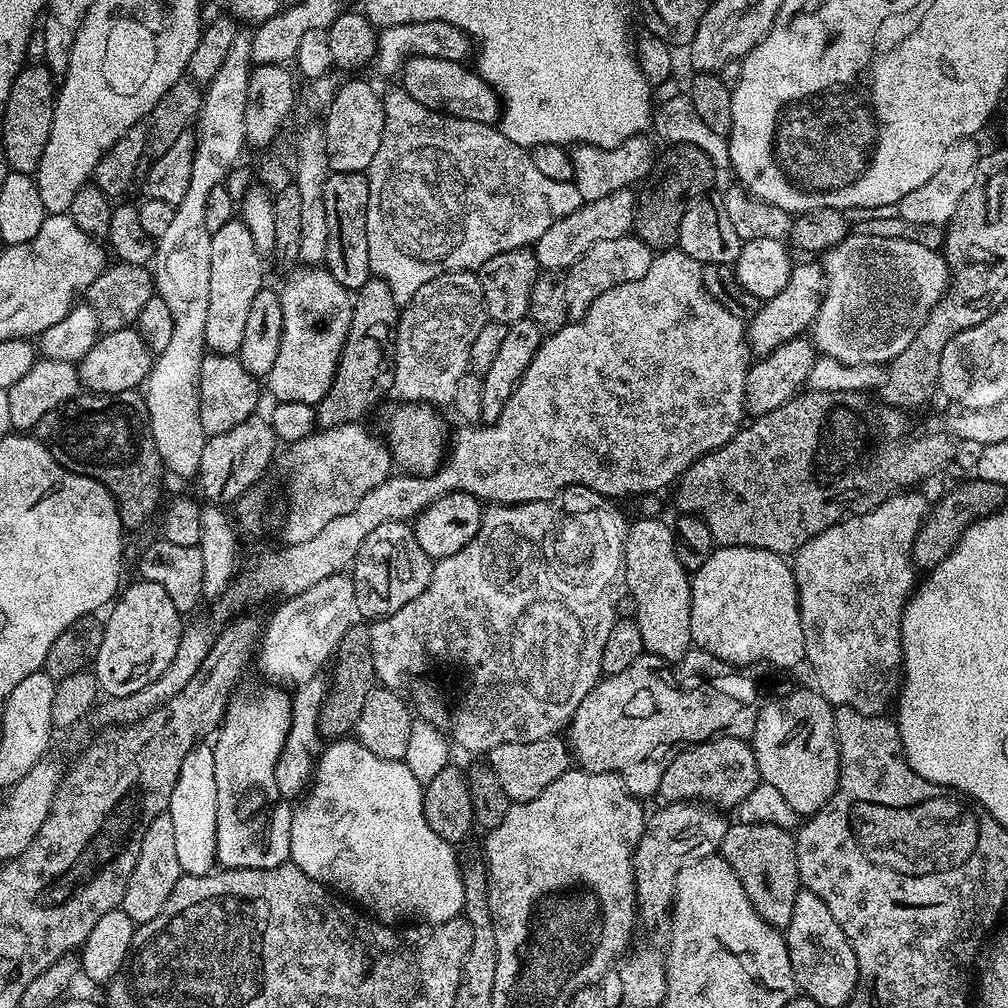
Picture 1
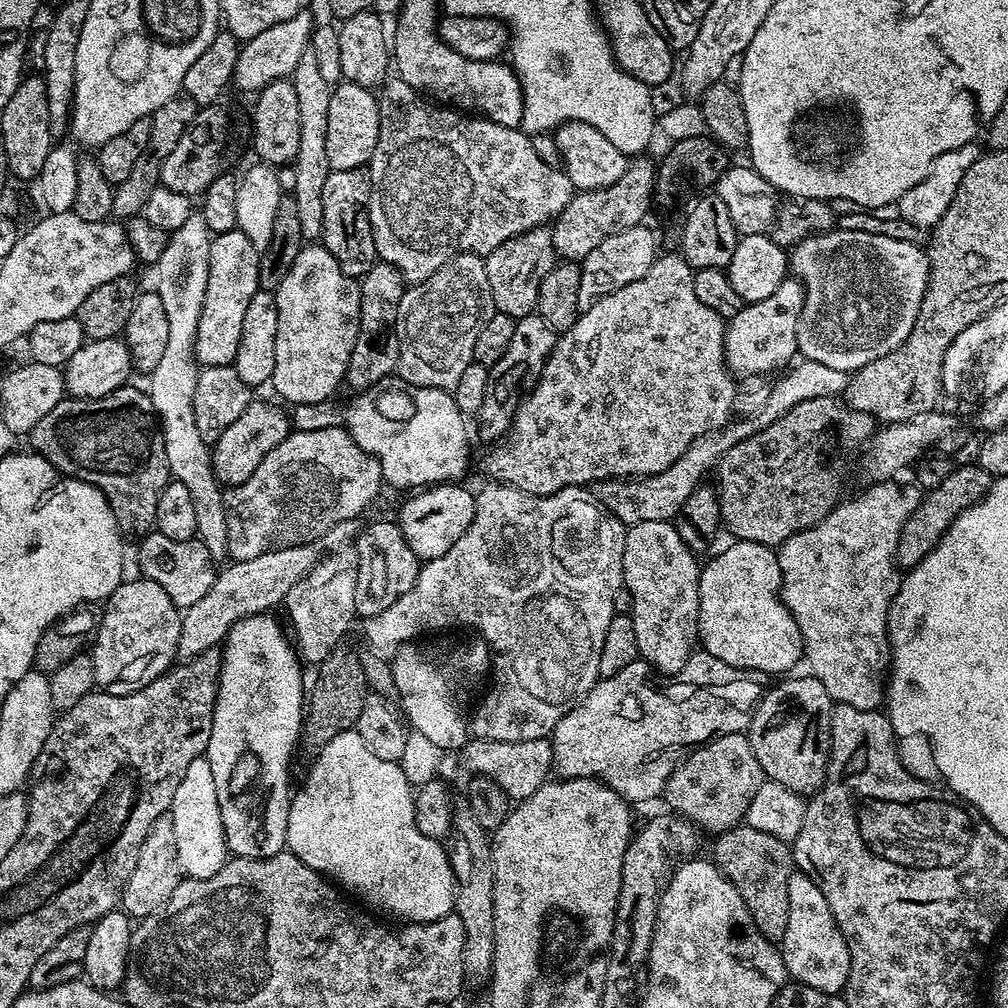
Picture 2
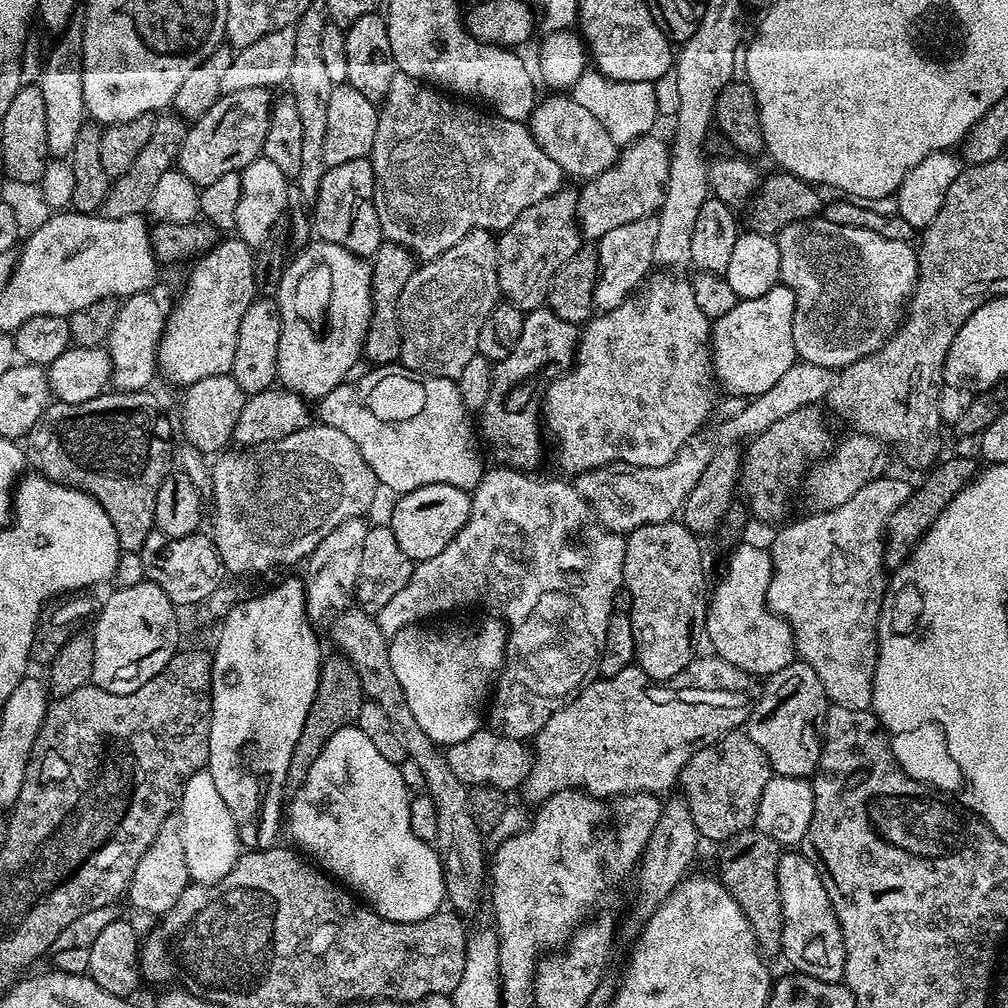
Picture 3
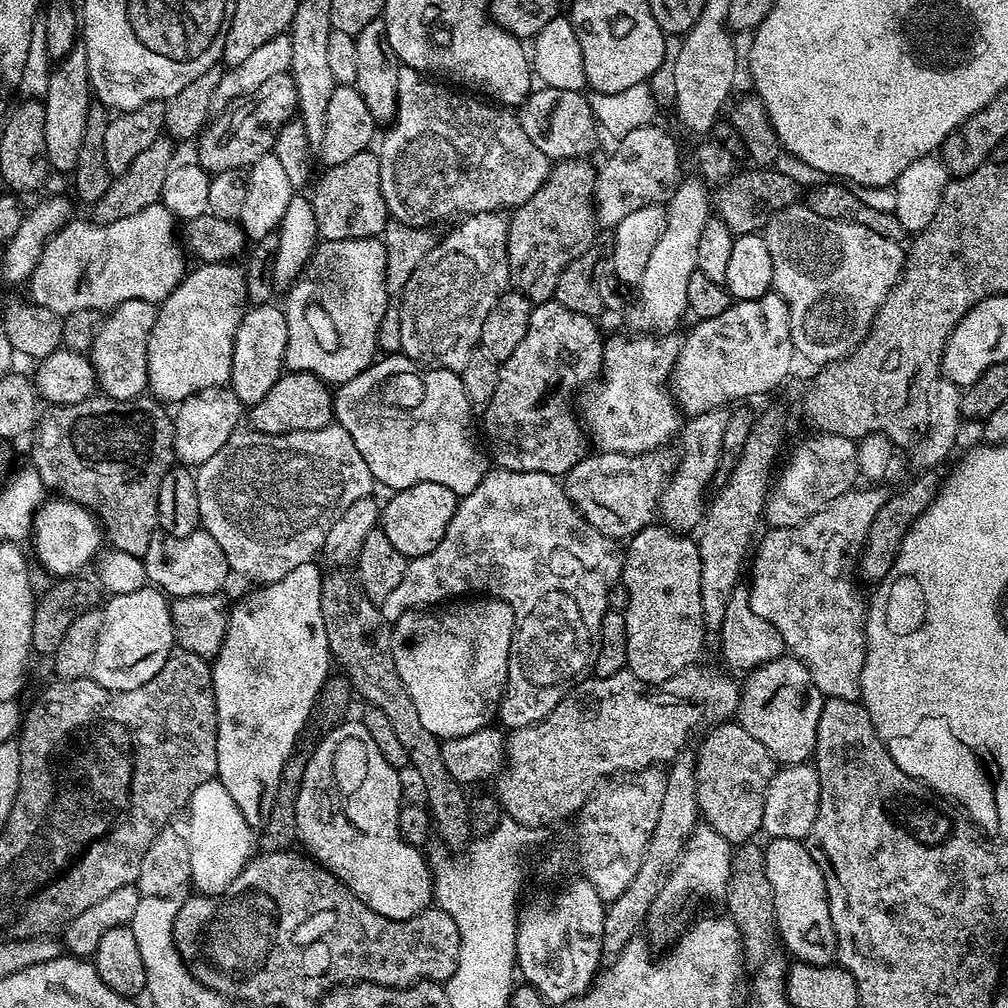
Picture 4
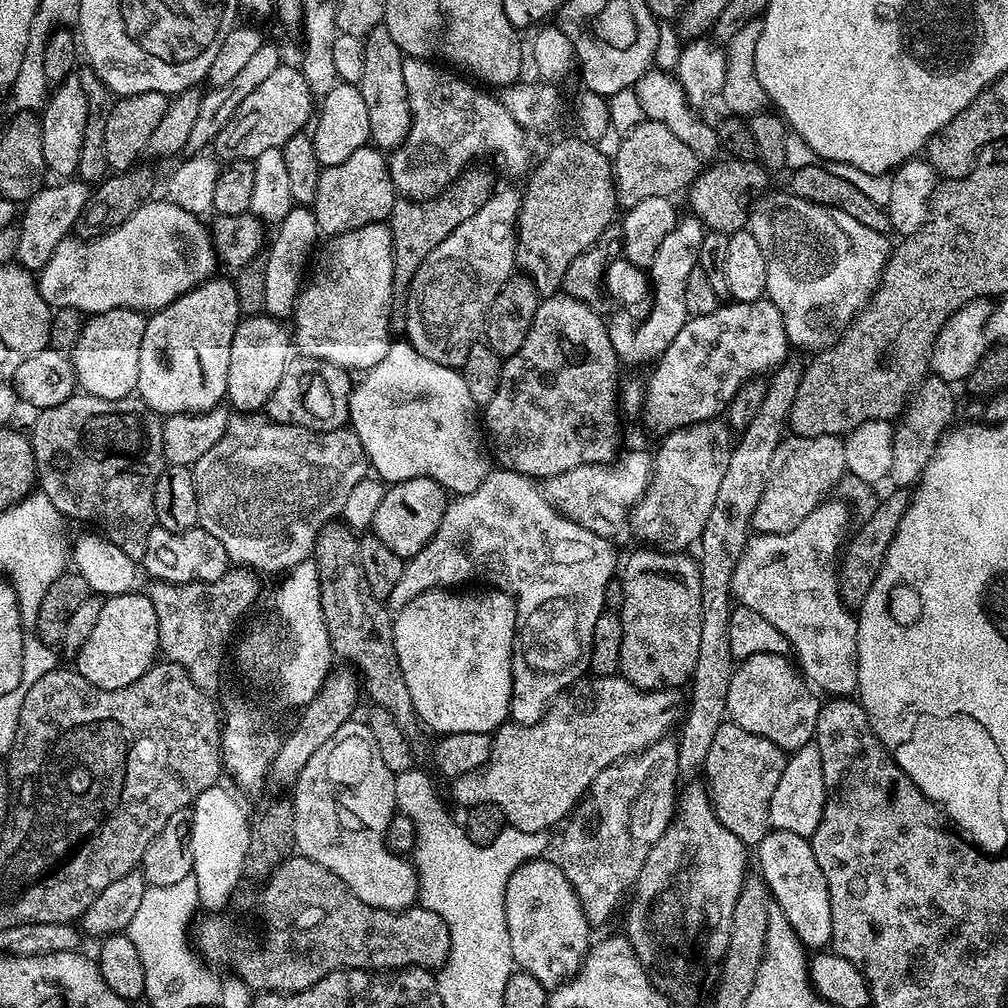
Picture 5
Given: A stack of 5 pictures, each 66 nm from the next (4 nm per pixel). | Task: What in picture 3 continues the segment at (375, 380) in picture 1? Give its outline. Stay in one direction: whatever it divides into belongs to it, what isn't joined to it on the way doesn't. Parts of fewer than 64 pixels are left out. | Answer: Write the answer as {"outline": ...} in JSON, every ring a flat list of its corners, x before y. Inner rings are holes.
{"outline":[[381,243,375,256,371,257,372,265,372,317,366,330,363,355,369,365,395,364,400,359,402,334,400,333,400,299,402,286,410,282,410,274,416,271,418,264,408,249,401,244]]}

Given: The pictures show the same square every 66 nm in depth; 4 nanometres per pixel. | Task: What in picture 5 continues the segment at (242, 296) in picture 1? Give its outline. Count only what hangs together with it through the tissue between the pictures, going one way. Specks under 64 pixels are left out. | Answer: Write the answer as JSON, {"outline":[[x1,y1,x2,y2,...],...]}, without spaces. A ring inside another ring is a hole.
{"outline":[[209,278,196,288,192,288,186,294,182,294,170,306,159,308,156,312,151,313,145,319,144,333,142,334,142,354,138,354,138,382,136,383,136,392,145,406,161,417,182,414,183,412,208,412,217,407,227,397,226,390,226,370,230,370,230,342,234,342,234,330,240,325,242,313,238,306,238,296,236,294,235,283,231,279,216,280]]}

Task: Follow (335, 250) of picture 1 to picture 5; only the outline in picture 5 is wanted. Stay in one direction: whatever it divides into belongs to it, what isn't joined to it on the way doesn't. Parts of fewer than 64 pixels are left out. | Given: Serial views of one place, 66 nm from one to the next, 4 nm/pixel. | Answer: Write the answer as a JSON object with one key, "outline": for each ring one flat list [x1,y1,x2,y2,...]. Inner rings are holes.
{"outline":[[365,146,354,150,346,162,320,169,318,190,310,209,316,216,319,231,331,238,387,221,397,199,398,193,388,170,388,156,375,146]]}

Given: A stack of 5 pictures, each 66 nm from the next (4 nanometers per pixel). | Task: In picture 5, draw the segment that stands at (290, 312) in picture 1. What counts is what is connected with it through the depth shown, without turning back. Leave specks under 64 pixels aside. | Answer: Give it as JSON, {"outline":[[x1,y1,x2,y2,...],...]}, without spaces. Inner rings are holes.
{"outline":[[381,222,331,237,327,243,312,281,303,285,296,299,294,344,305,356,360,374,381,362,390,343,392,230]]}

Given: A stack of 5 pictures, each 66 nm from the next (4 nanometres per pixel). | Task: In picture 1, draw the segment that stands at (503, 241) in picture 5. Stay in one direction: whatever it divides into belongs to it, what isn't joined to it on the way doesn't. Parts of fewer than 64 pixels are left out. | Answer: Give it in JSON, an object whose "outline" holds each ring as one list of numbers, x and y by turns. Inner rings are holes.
{"outline":[[475,271,471,272,444,272,438,278,434,278,430,282,426,282,426,286,422,286,422,290,418,290,418,294,414,294,414,298,401,311,400,318,396,322,396,365,394,366,394,378,392,386,395,395,400,395,401,401,409,404,422,404,439,406,438,404,451,405,454,398,454,390,458,390,458,382,469,371,470,365,470,346,474,342,474,338,478,338,479,332,484,324,489,323,488,312,484,308,484,295,482,294,482,286,480,285,480,277]]}

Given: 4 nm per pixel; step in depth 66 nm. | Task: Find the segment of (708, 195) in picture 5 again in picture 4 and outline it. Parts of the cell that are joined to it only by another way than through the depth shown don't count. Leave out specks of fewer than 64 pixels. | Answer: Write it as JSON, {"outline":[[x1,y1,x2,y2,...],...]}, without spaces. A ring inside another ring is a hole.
{"outline":[[748,166,748,169,737,171,729,180,725,180,719,185,714,192,714,212,722,222,726,224,734,237,745,236,751,232,759,233,763,229,764,224,778,210,788,208,790,205,797,203,798,185,795,181,777,172,772,166]]}

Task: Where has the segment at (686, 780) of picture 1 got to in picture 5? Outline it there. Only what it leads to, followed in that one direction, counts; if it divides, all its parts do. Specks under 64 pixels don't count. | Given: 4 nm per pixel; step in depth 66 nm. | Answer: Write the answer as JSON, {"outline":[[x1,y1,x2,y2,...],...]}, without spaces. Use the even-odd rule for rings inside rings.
{"outline":[[731,722,718,726,702,776,718,822,746,846,760,844,770,831,770,798,774,798,778,778,782,778,785,759,786,754,781,748,758,734,750,734]]}

